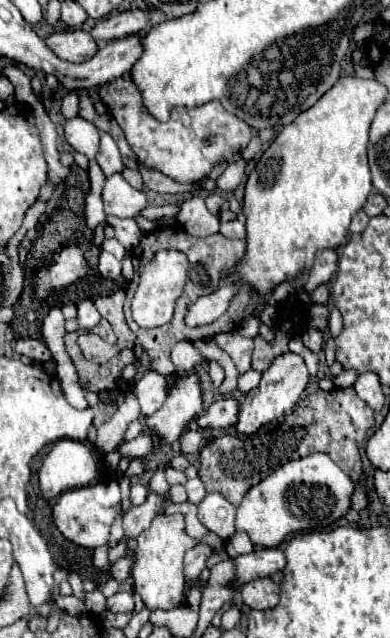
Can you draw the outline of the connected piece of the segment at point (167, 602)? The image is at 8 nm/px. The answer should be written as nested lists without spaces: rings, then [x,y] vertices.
[[[182,513],[174,515],[156,515],[150,529],[144,531],[136,539],[136,565],[134,565],[134,581],[136,581],[136,591],[142,597],[144,605],[152,609],[174,609],[180,605],[180,593],[184,589],[184,579],[182,579],[182,569],[184,569],[184,553],[192,549],[192,545],[204,543],[212,551],[218,551],[224,547],[224,541],[216,537],[214,533],[206,533],[202,539],[194,539],[186,533],[186,523]]]

